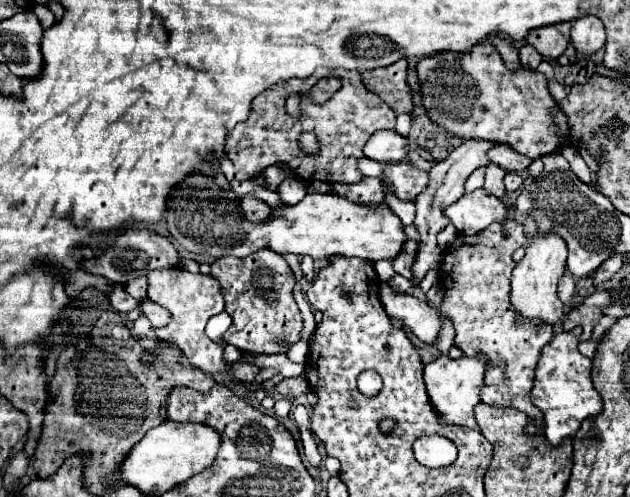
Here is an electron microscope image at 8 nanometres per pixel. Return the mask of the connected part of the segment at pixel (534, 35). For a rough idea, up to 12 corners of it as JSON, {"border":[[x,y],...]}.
{"border":[[570,23],[536,27],[526,41],[546,59],[570,43]]}

